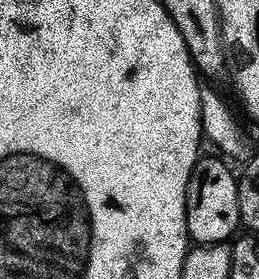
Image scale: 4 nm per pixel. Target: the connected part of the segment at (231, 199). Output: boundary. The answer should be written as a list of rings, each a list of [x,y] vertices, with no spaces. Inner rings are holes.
[[[200,156],[193,167],[187,188],[187,235],[197,245],[230,242],[241,225],[237,207],[239,183],[236,174],[234,172],[231,174],[231,169],[227,166],[230,164],[222,156],[214,156]]]

